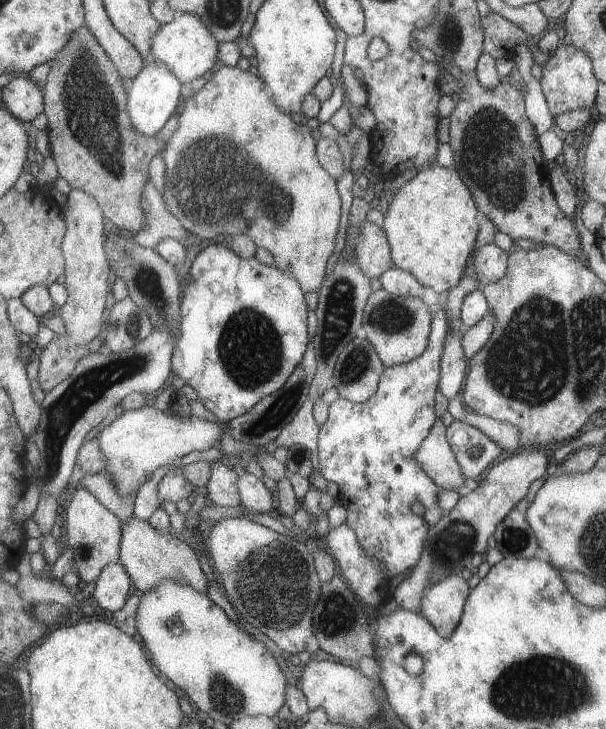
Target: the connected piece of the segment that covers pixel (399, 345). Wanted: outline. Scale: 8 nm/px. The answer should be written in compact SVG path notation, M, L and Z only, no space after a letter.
M383 289L371 292L362 310L365 339L374 346L383 366L405 364L417 358L429 344L432 309L420 298L395 296Z

